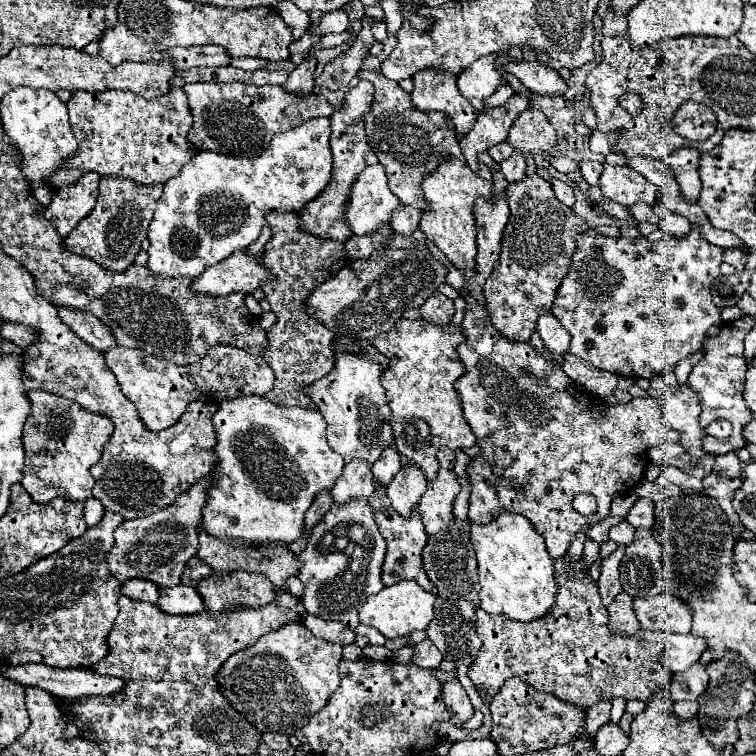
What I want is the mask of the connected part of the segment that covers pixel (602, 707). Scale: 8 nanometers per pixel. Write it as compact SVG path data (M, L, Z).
M603 700L603 702L597 702L593 708L587 710L585 714L585 720L583 720L583 726L585 726L585 734L587 736L595 736L597 730L609 722L609 710L611 710L611 702Z

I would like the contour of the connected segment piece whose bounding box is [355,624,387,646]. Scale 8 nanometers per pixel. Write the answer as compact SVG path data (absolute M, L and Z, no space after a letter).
M359 624L355 632L357 632L357 634L361 632L363 636L367 636L367 638L369 638L369 642L371 642L372 645L383 646L385 644L385 640L387 640L387 638L385 638L385 636L381 634L381 632L377 632L375 628L369 628L369 626L363 626L363 624Z

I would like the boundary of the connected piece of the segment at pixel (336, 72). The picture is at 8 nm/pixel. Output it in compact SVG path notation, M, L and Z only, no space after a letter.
M364 17L361 32L357 32L353 46L345 54L341 54L335 60L331 60L329 64L325 64L323 72L315 78L315 84L329 88L329 90L347 88L349 82L357 76L363 58L369 54L369 46L373 46L373 42L375 42L375 38L371 34L371 23L374 21L385 22L385 20L386 18Z

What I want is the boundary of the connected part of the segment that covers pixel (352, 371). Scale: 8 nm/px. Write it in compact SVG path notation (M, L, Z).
M339 338L335 342L335 366L333 370L323 376L321 380L315 380L313 384L305 386L305 392L311 396L311 400L317 404L319 412L327 420L327 442L329 446L343 456L345 462L363 460L367 464L373 464L379 454L383 452L383 446L393 446L393 434L391 434L391 408L387 404L385 388L381 386L381 368L377 364L369 364L369 360L355 358L353 352L353 340Z

